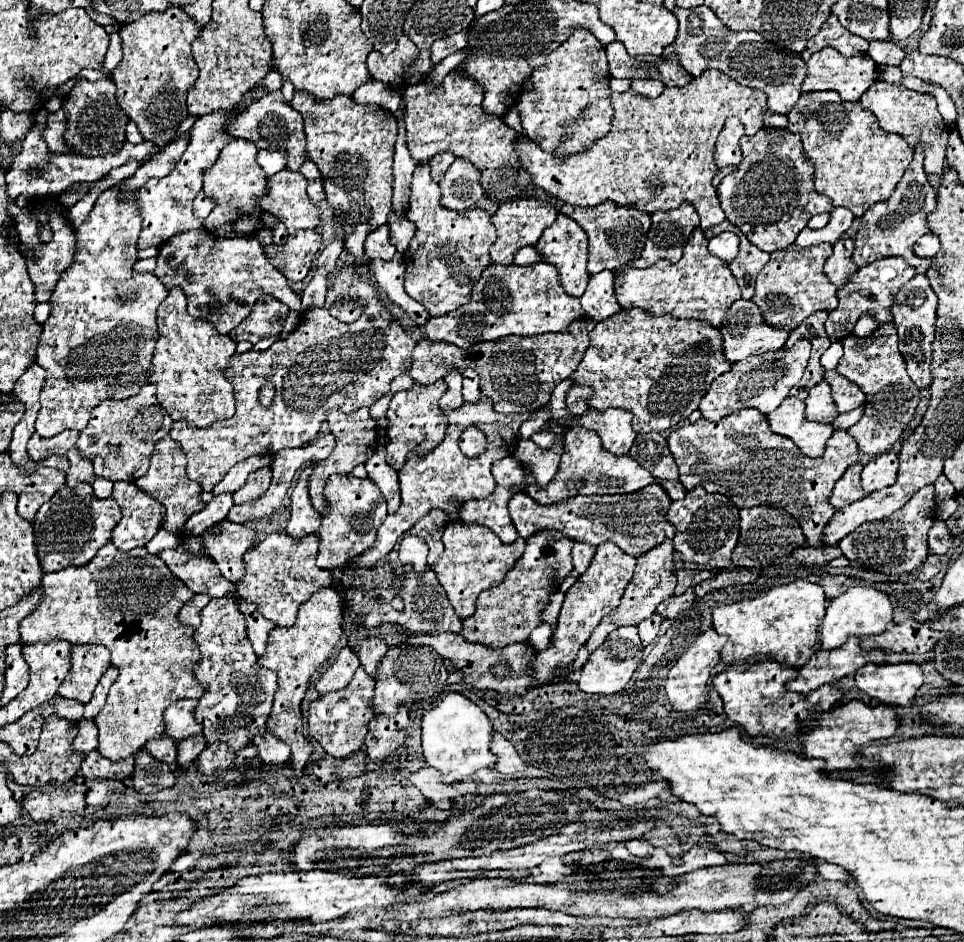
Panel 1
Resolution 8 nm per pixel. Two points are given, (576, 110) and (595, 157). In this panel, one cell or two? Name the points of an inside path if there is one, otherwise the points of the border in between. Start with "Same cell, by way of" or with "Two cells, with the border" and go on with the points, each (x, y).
Two cells, with the border (529, 138), (538, 144), (544, 152), (561, 157), (561, 159), (590, 150), (598, 140), (605, 138), (612, 129), (615, 112), (610, 98), (613, 91)

